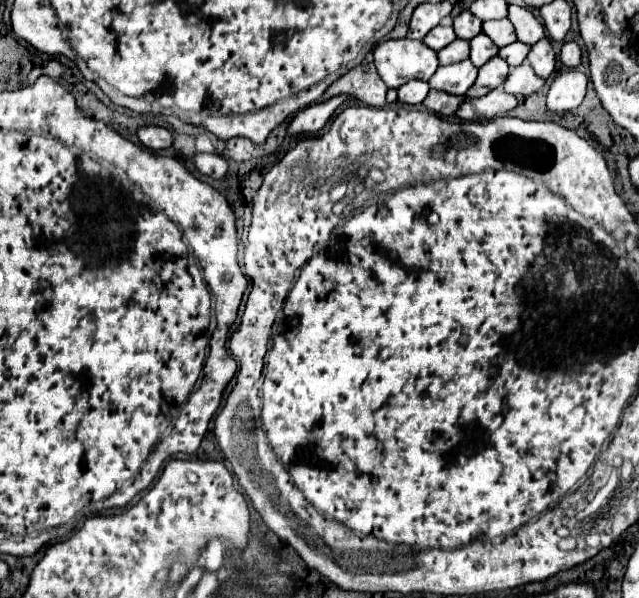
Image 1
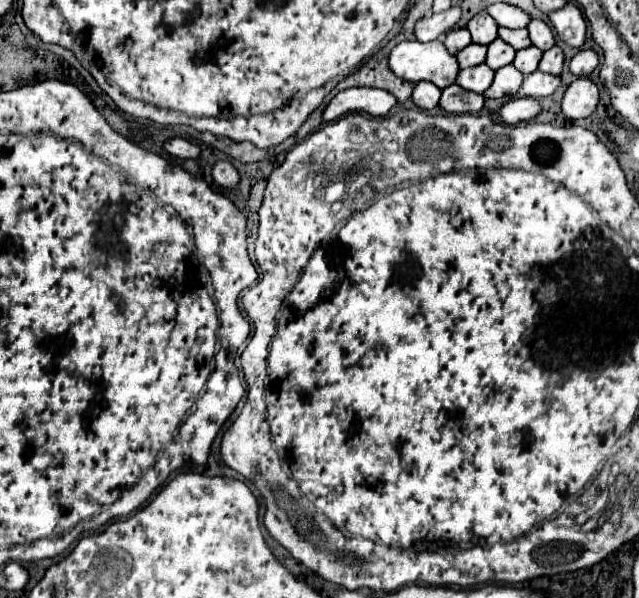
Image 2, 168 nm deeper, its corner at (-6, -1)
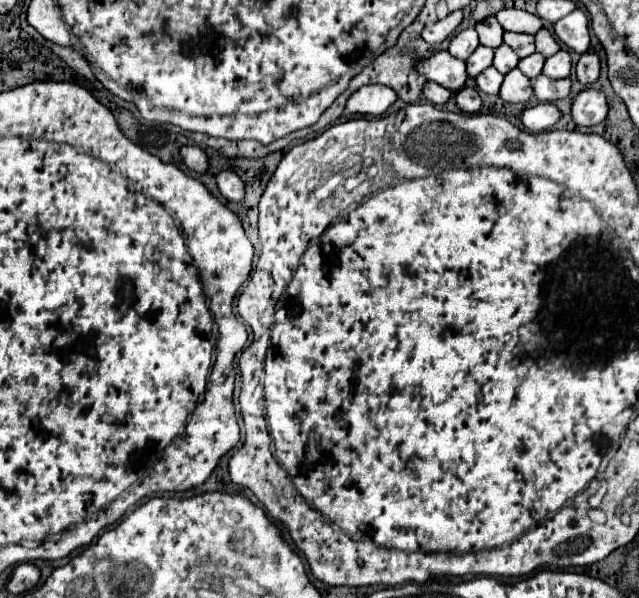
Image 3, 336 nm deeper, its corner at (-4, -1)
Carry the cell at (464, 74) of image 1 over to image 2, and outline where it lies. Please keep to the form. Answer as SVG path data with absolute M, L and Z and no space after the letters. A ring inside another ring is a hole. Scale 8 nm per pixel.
M477 64L473 68L463 68L457 74L455 84L469 90L469 92L485 92L493 82L493 70L487 64Z

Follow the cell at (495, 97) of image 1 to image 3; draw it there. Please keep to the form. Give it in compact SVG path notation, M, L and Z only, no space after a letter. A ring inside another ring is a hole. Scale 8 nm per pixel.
M537 104L527 106L521 114L521 122L531 132L545 132L561 120L561 110L555 104Z

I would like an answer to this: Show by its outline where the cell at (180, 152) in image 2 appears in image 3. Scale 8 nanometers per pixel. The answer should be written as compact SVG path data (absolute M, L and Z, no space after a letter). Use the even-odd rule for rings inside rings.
M183 146L181 156L183 156L183 162L187 164L189 170L193 170L197 174L205 174L209 170L207 154L199 146Z

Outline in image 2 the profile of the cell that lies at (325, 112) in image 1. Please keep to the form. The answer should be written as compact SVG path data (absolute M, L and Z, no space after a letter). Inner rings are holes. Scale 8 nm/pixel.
M347 88L339 92L323 110L323 120L333 122L349 112L367 112L371 116L385 116L397 100L379 88Z

